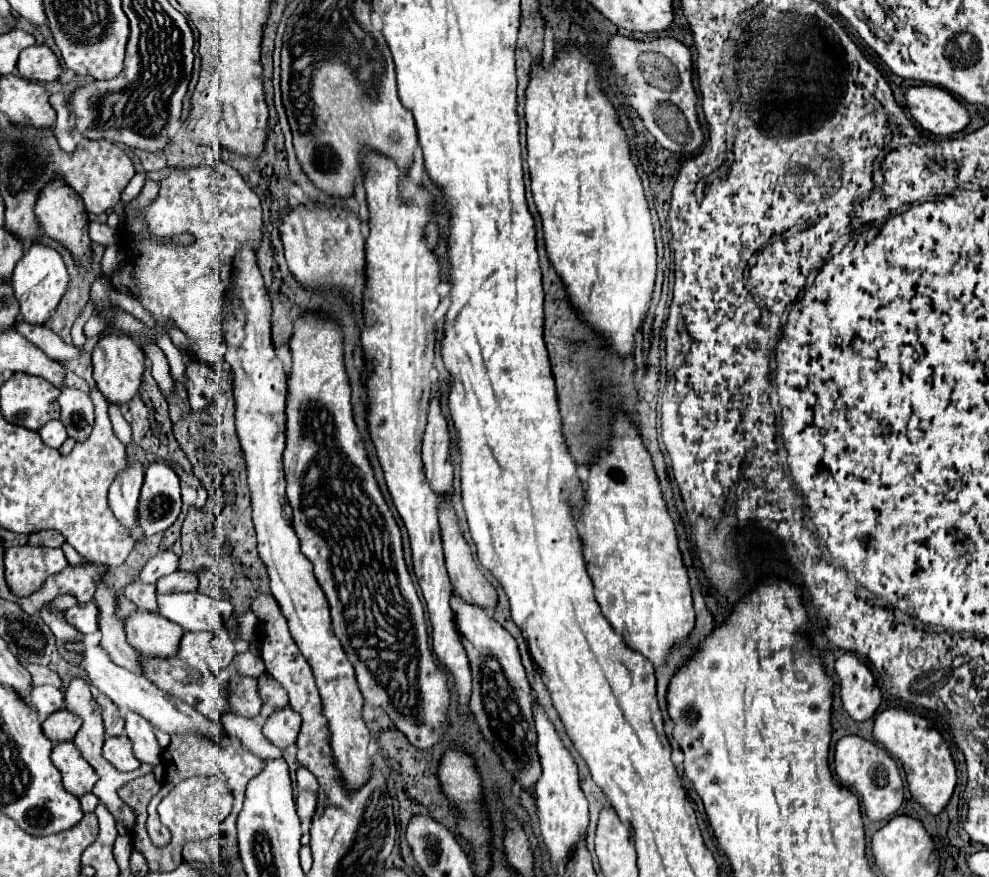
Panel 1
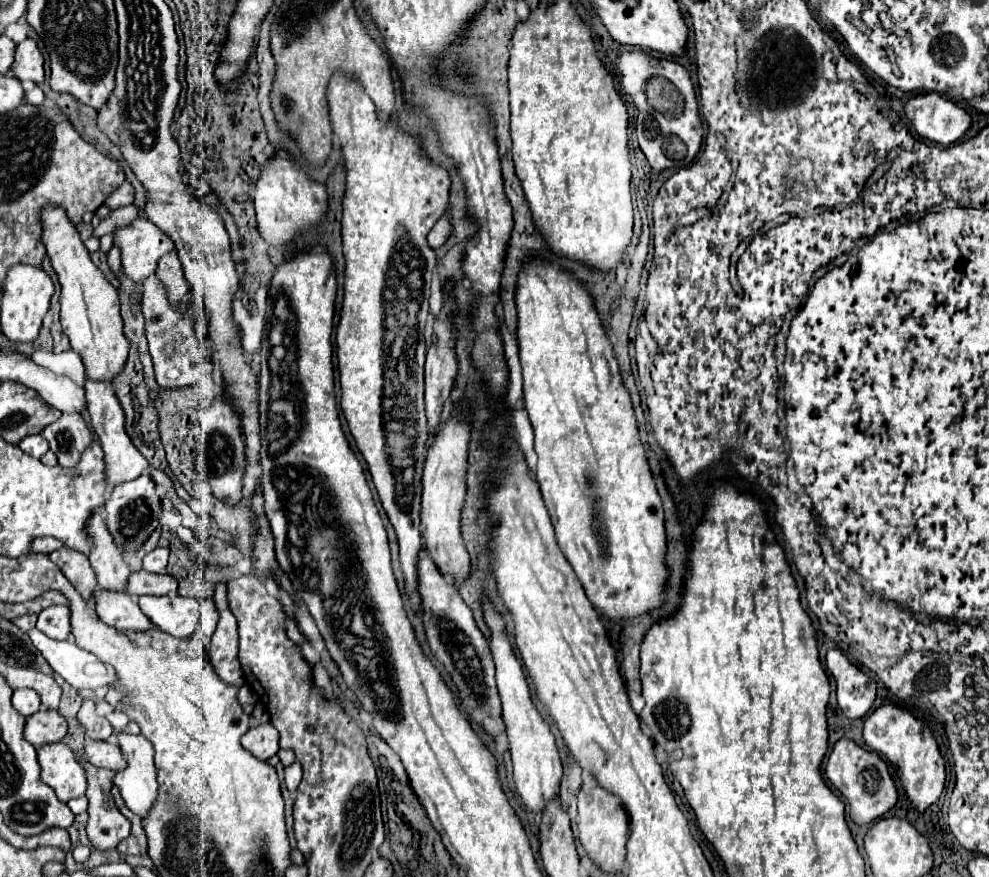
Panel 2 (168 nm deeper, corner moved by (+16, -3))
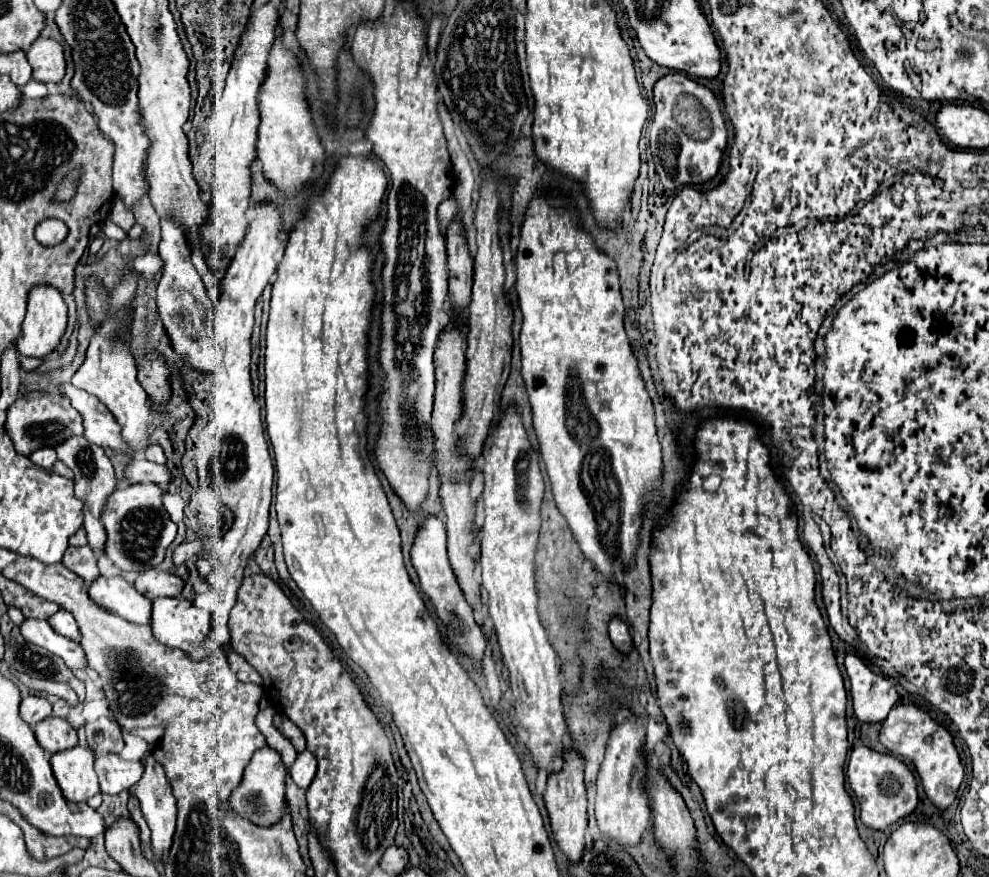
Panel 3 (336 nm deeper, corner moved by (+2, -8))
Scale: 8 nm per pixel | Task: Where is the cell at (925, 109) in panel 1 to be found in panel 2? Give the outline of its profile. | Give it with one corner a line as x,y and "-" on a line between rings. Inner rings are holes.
918,94
906,102
904,112
918,136
942,146
954,144
970,128
970,116
940,94

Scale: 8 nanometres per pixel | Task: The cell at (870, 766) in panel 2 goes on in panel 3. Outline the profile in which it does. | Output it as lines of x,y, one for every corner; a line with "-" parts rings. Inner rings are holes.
856,747
850,755
846,773
848,783
860,803
860,821
870,829
884,831
896,821
910,815
918,805
916,779
912,771
894,755
878,753
868,747

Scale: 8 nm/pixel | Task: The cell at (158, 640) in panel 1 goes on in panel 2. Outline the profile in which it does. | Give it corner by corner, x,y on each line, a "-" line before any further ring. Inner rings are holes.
96,590
96,614
98,618
120,630
120,632
144,632
154,628
152,622
142,614
140,606
130,600
128,594
120,594
120,592
104,592
104,590

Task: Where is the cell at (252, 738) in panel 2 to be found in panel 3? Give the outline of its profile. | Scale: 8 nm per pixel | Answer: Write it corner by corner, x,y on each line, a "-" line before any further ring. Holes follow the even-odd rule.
264,747
264,749
256,751
244,769
242,783
230,795
230,809
236,811
238,815
244,815
246,821
260,825
260,827
262,825
270,827
270,825
278,823
286,815
286,795
284,795
284,777
286,775
288,775
288,771
286,771
280,755
274,749

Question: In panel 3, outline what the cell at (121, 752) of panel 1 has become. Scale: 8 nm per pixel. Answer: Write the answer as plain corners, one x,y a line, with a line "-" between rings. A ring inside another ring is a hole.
106,753
96,757
96,773
100,777
100,791
106,795
118,795
138,783
144,767
140,761
124,761
120,755

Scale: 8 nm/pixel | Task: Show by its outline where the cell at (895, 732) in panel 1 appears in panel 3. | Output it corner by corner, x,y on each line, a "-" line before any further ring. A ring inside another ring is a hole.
896,705
882,725
880,743
890,753
898,757
906,757
914,763
928,799
938,809
946,809
952,805
952,801
956,799
958,787
964,779
964,767
952,743
952,735
942,725
938,725
928,713
924,713
914,705

